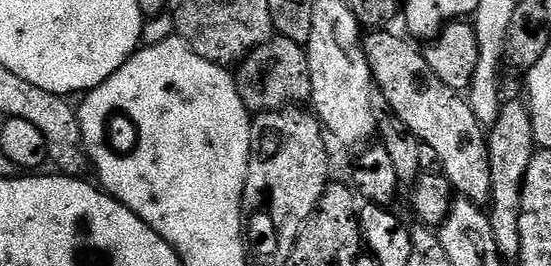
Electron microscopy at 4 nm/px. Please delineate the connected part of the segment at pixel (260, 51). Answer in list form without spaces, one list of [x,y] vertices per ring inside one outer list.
[[[274,36],[271,42],[263,46],[255,45],[241,59],[238,74],[236,73],[236,87],[243,107],[250,112],[276,110],[285,107],[286,102],[294,98],[294,94],[303,93],[308,82],[306,72],[306,56],[301,45],[298,46],[290,36]]]

